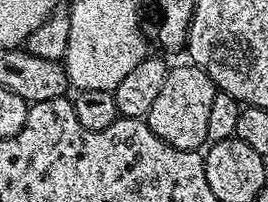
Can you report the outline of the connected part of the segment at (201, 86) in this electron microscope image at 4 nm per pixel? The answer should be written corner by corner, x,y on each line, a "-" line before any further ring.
192,63
173,65
168,70
163,87
152,104
147,120
151,131
171,147
200,150
209,141
207,122
211,102
219,92
217,84
200,67

